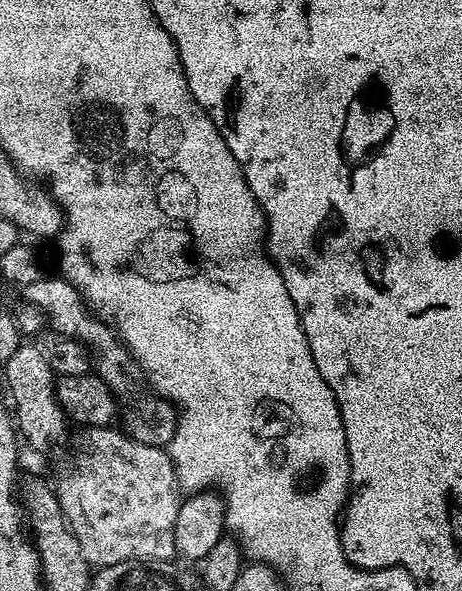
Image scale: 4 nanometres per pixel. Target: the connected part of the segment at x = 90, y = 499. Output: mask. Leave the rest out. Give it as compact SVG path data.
M114 426L86 428L79 439L79 456L75 464L60 473L57 496L67 524L80 542L81 553L92 568L108 567L134 559L174 560L177 555L175 518L181 495L177 490L171 456L164 448L141 445L141 441L133 441L130 434L123 432L122 435L115 430Z

